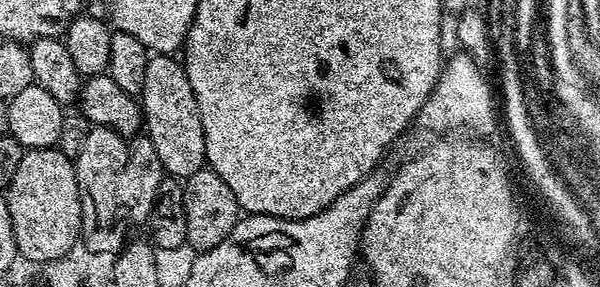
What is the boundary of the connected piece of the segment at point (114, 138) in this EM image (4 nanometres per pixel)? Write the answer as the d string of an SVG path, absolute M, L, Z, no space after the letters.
M103 125L91 128L84 139L84 147L80 147L80 155L73 158L80 203L82 204L82 235L80 240L90 251L107 255L117 254L127 240L130 225L145 226L150 220L150 212L154 209L154 199L164 180L164 170L156 155L156 147L152 147L149 137L135 135L129 139Z

